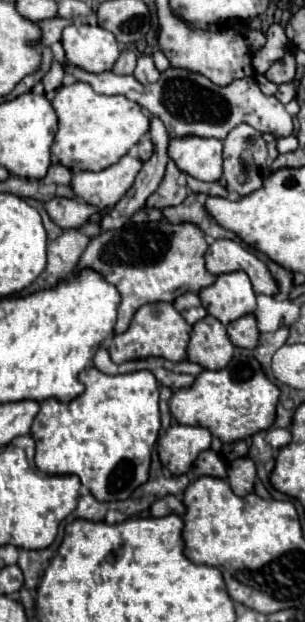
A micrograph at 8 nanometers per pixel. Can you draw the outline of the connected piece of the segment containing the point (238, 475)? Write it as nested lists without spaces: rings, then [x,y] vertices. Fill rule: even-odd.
[[[236,458],[228,466],[228,482],[236,496],[246,496],[254,490],[256,466],[250,458]]]

